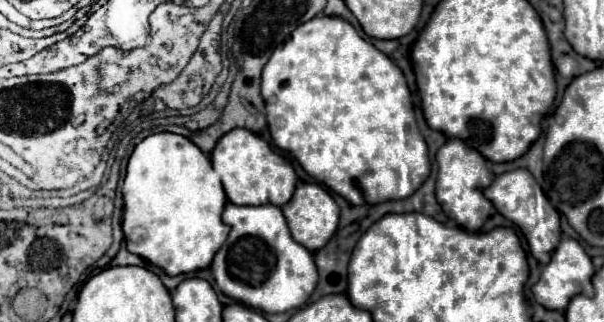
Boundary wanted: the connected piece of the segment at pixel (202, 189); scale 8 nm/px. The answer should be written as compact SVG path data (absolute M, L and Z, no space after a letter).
M156 133L136 145L124 179L124 239L128 251L176 277L206 269L230 227L222 223L226 193L210 159L186 137Z

